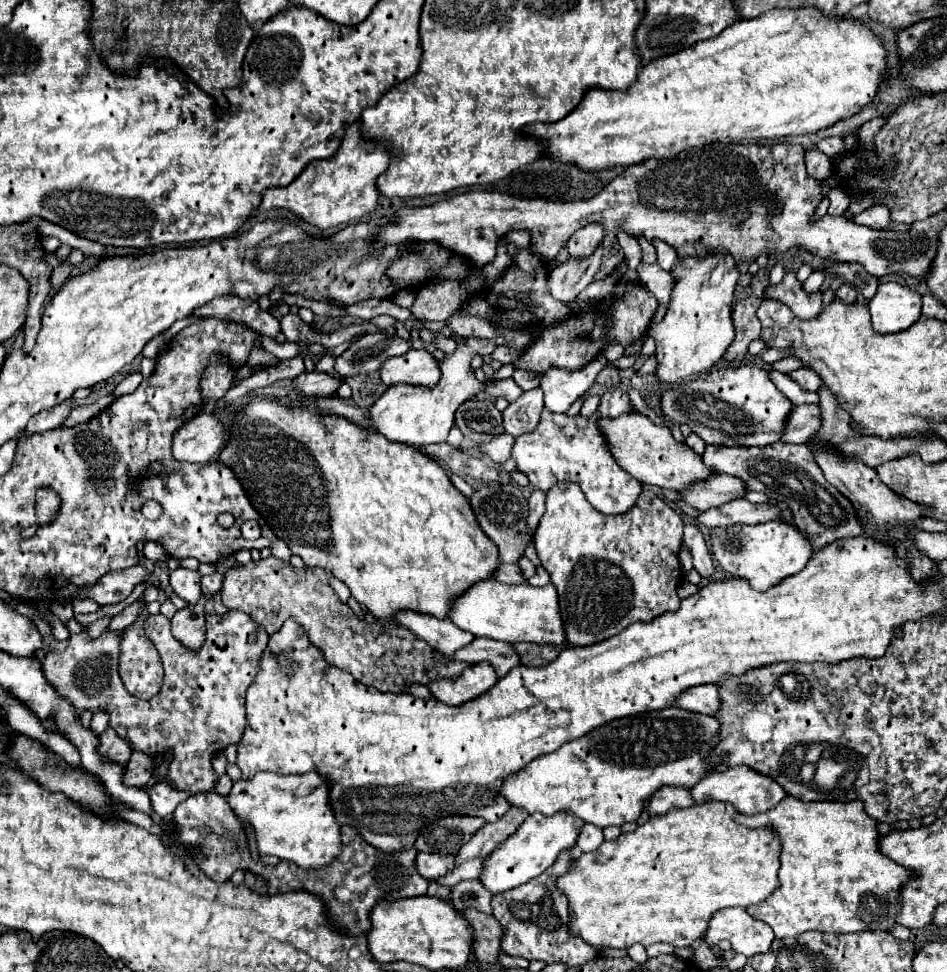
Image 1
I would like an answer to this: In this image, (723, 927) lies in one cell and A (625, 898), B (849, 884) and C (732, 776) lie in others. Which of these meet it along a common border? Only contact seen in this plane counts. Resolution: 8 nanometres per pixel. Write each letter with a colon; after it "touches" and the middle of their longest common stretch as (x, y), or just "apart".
A: touches (719, 911)
B: touches (762, 921)
C: apart

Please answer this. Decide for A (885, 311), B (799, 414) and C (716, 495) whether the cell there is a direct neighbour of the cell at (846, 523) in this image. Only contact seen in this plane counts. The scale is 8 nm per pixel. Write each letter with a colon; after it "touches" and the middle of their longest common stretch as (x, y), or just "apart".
A: apart
B: touches (794, 443)
C: touches (736, 476)

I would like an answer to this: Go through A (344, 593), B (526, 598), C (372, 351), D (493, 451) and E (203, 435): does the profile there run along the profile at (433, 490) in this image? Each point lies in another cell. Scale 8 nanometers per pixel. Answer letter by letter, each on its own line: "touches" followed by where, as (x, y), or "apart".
A: touches (343, 583)
B: touches (464, 593)
C: apart
D: apart
E: touches (225, 443)

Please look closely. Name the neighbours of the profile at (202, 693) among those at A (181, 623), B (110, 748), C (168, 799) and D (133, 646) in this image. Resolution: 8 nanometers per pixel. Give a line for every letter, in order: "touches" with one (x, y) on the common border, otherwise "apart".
A: touches (182, 644)
B: touches (122, 737)
C: touches (179, 790)
D: touches (160, 661)

